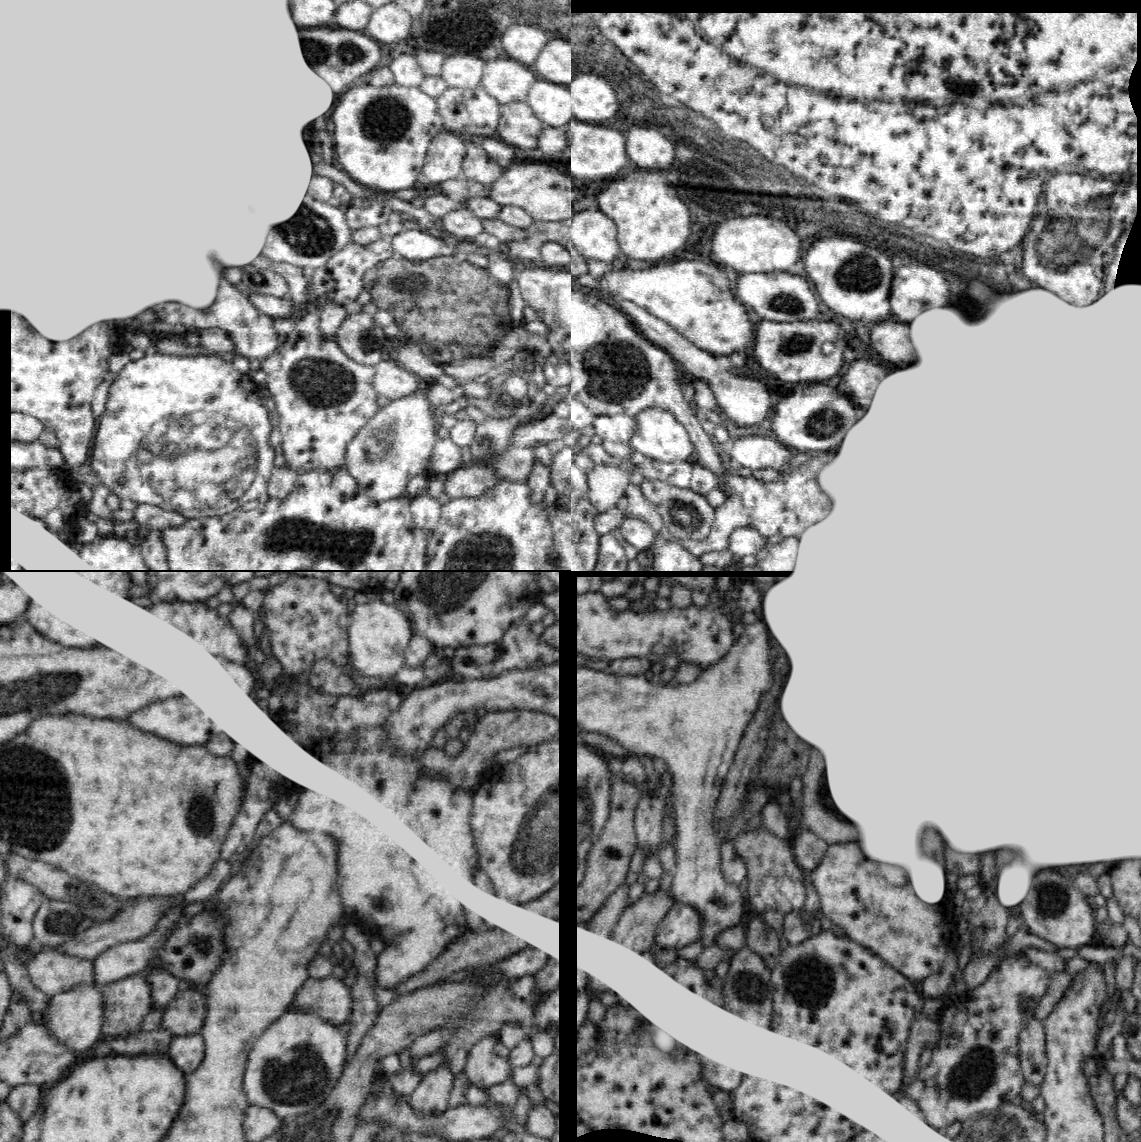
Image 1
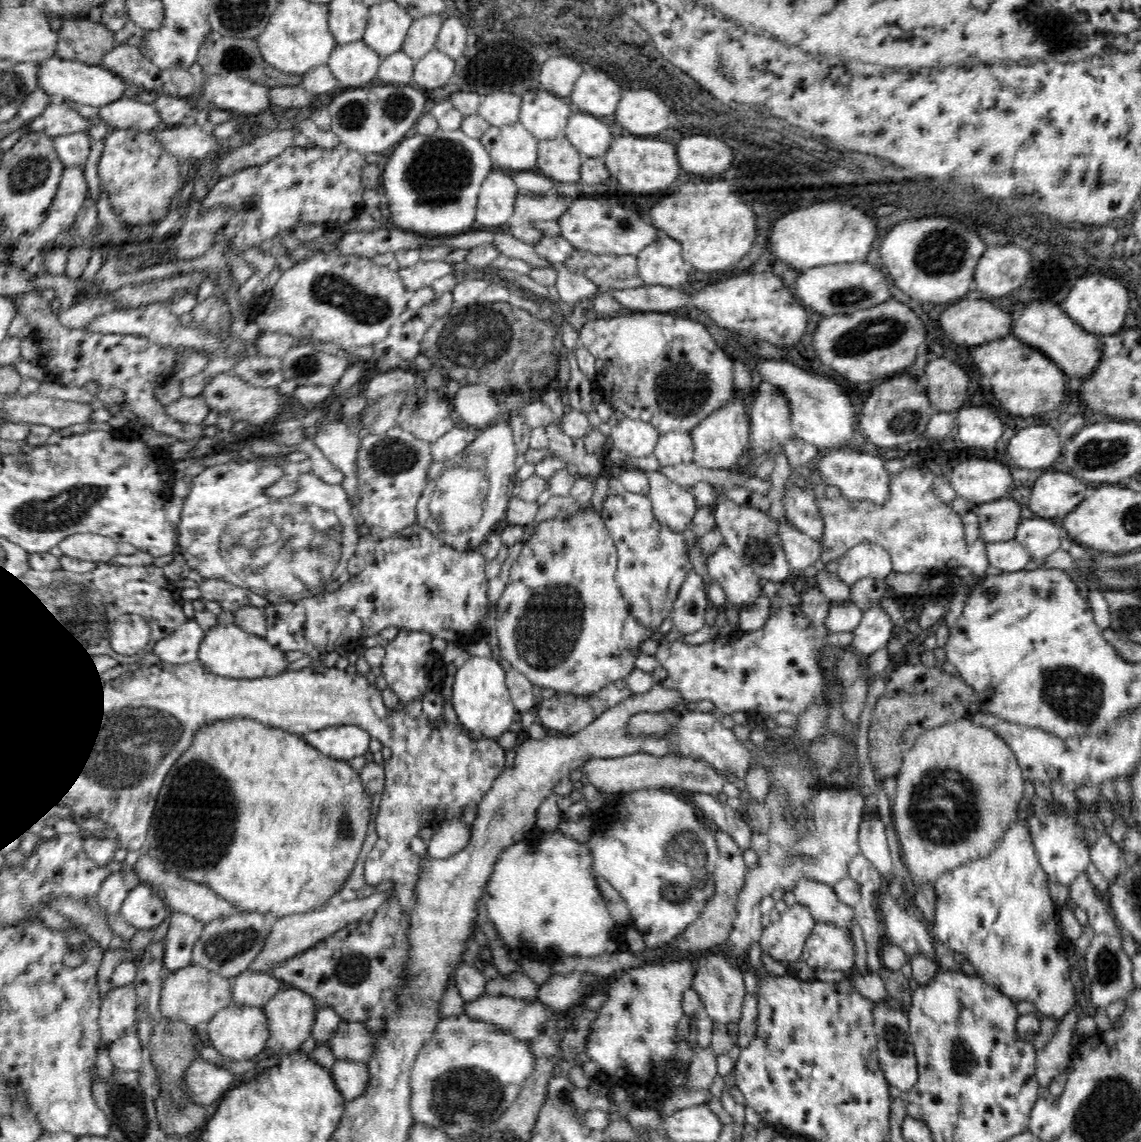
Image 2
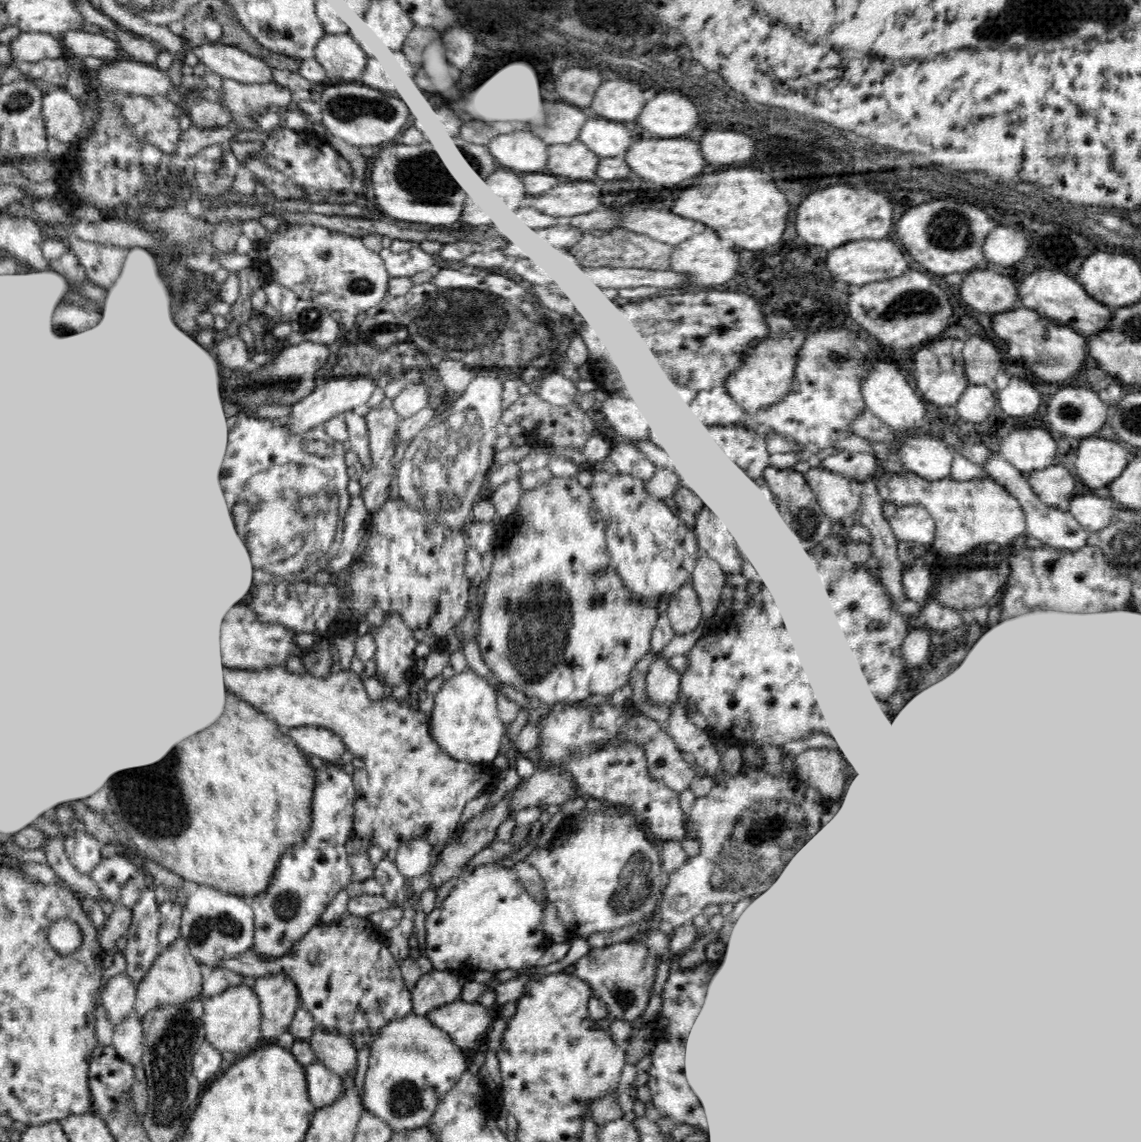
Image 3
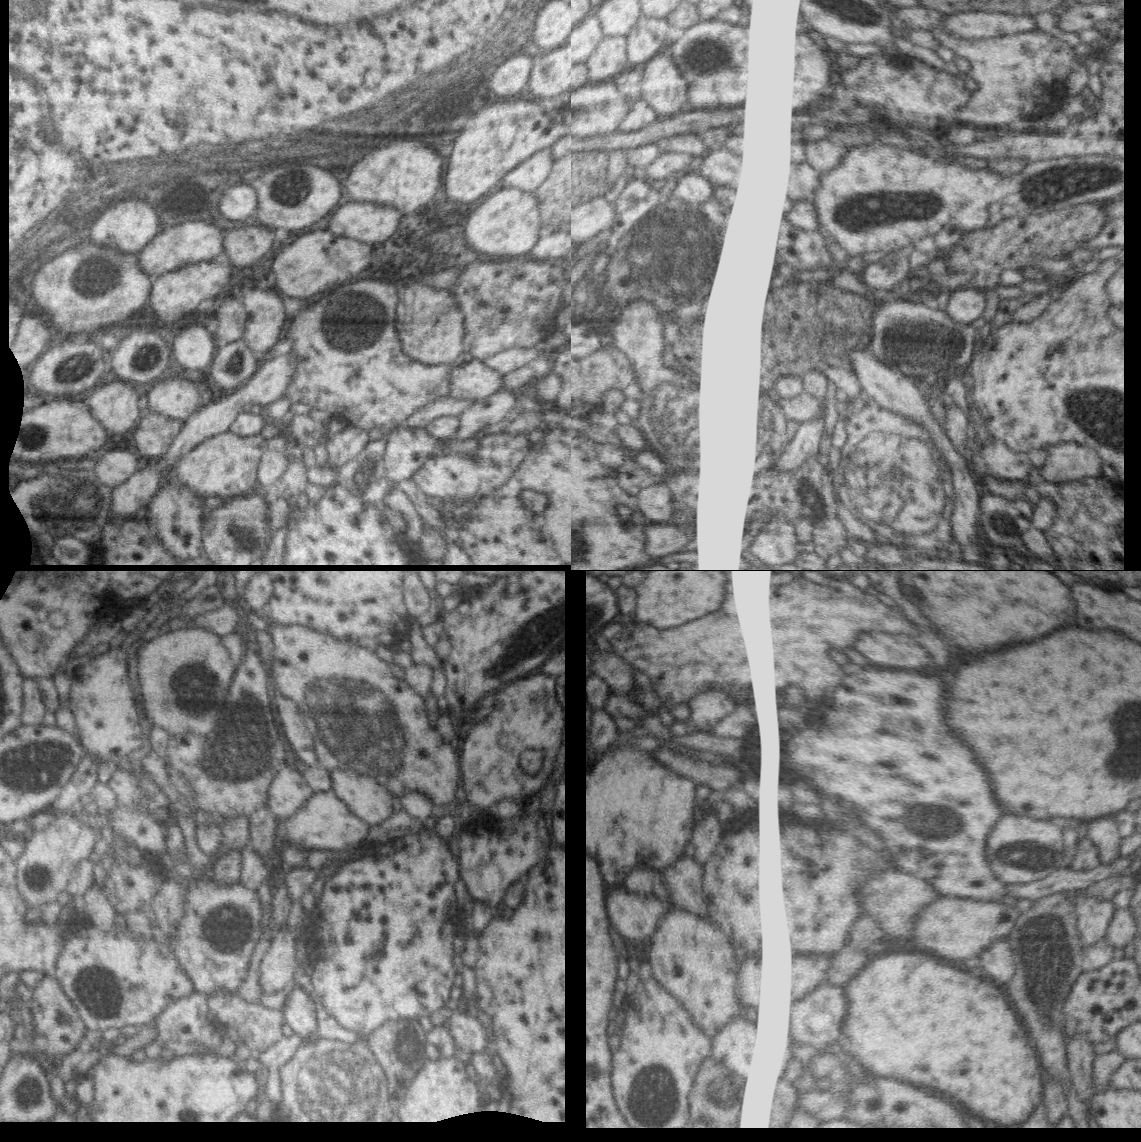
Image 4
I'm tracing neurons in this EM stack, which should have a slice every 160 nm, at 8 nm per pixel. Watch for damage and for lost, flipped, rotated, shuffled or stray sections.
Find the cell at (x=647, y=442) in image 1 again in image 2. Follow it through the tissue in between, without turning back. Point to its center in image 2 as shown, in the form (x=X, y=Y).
(x=723, y=440)

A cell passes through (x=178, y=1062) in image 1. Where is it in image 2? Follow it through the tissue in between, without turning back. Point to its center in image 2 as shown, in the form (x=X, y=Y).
(x=350, y=1078)

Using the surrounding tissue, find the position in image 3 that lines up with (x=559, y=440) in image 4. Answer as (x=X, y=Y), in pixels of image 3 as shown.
(x=573, y=482)

